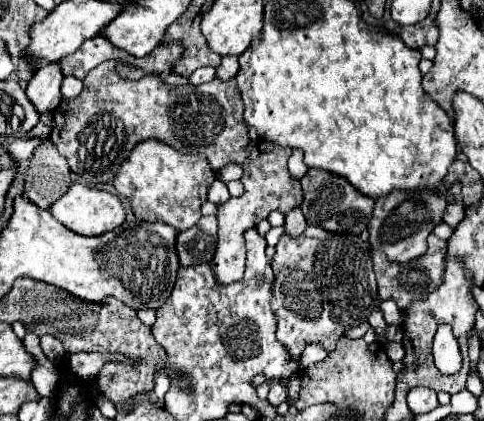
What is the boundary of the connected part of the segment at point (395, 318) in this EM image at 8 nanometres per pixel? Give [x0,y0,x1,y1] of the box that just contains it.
[379,300,401,324]

